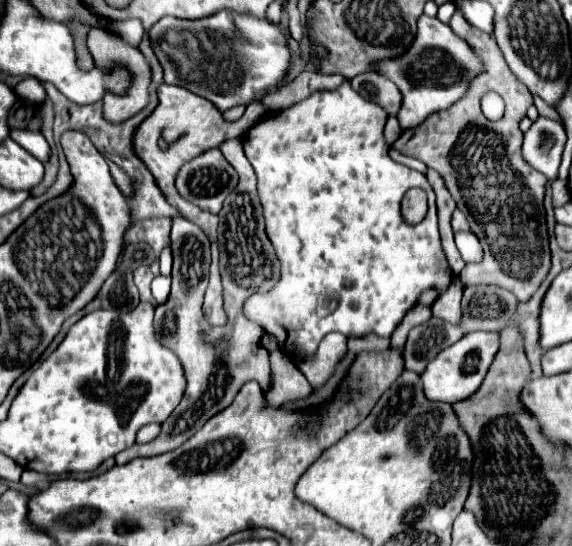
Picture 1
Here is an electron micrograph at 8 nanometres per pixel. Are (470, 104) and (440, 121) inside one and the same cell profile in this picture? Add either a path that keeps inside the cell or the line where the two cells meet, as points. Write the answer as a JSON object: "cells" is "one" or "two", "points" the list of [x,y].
{"cells":"one","points":[[460,107]]}

